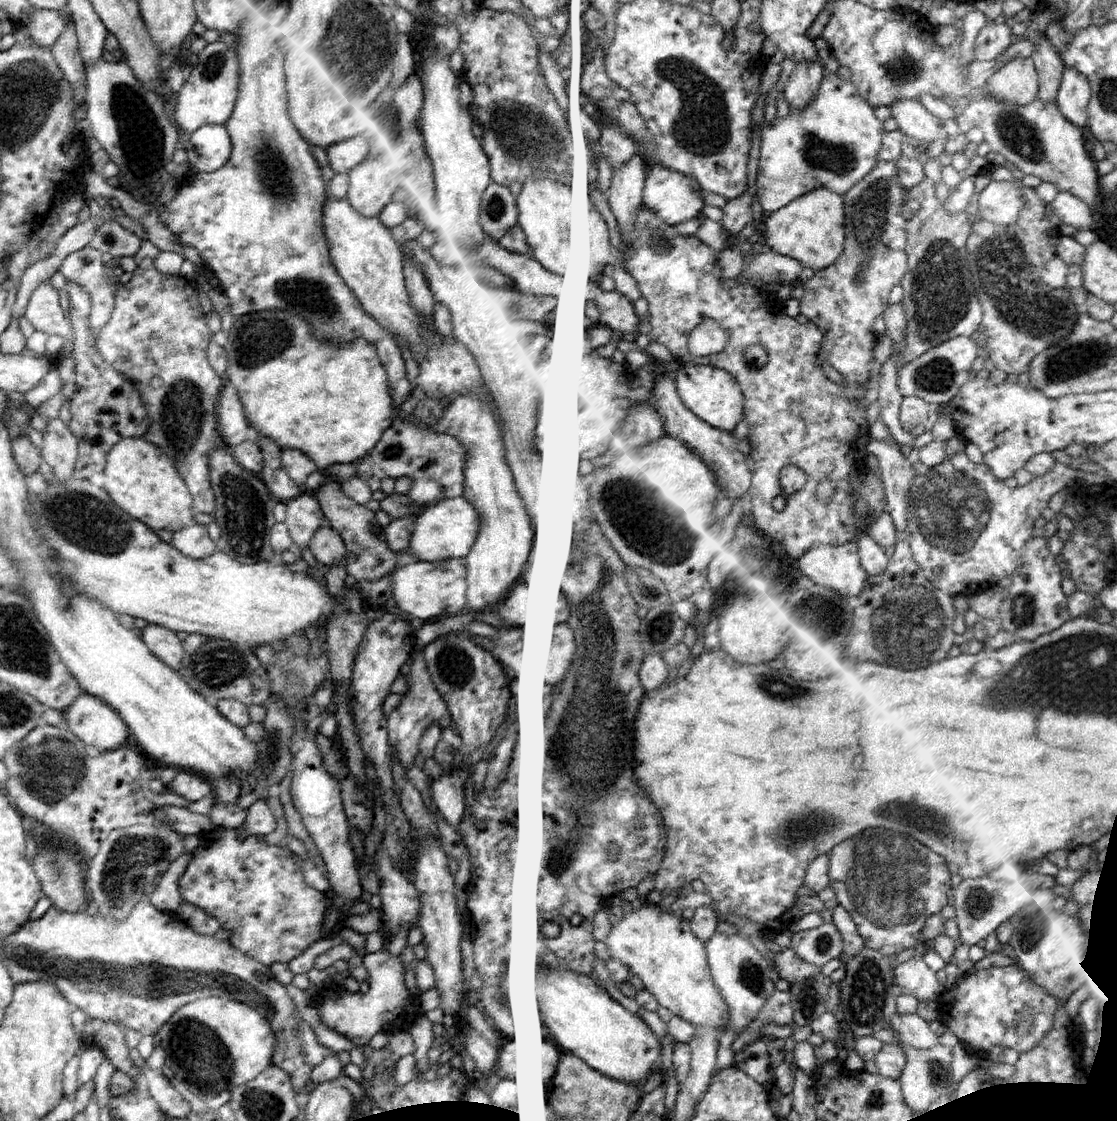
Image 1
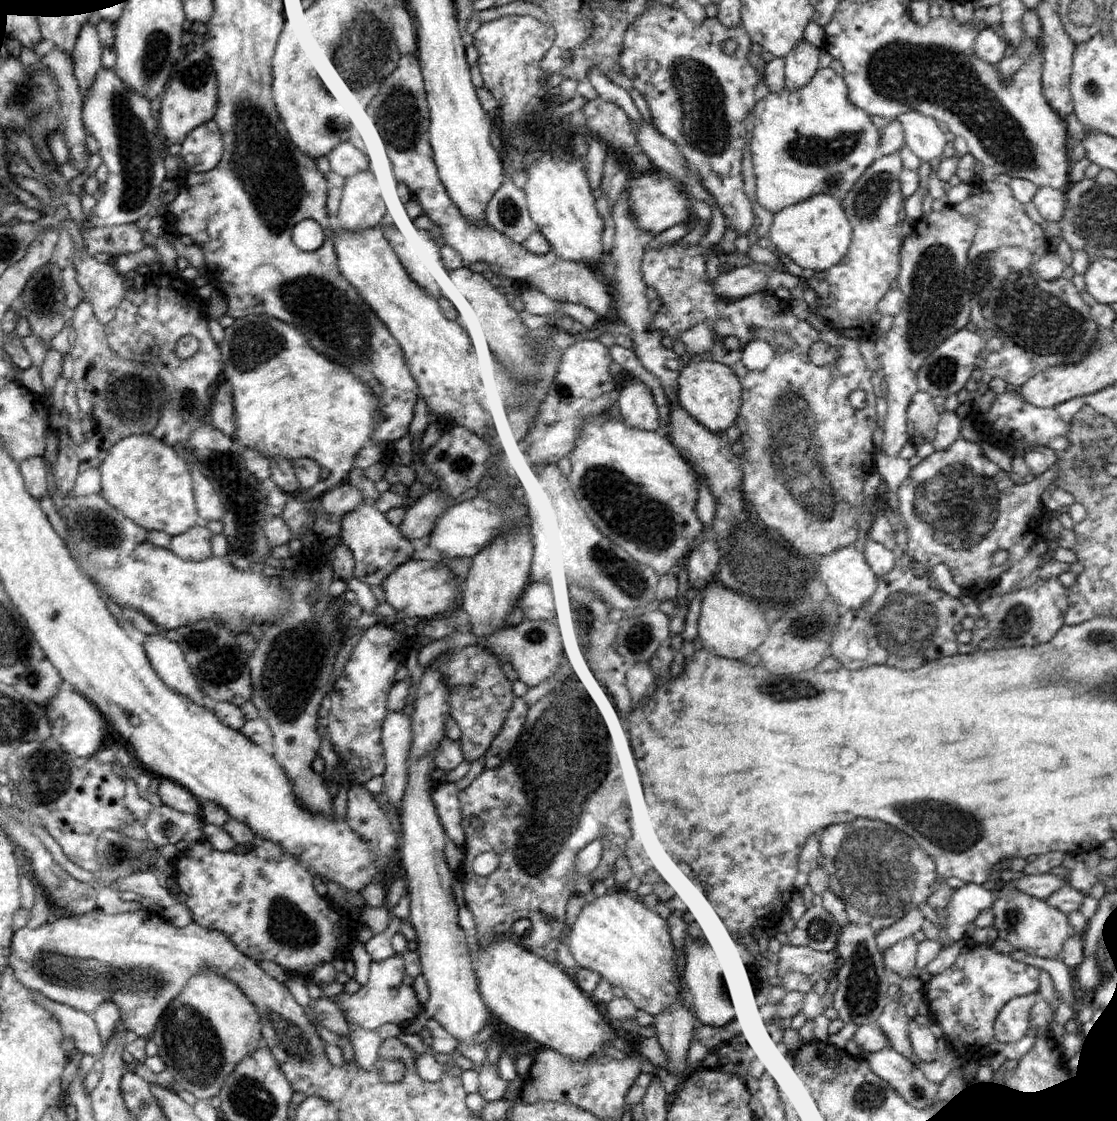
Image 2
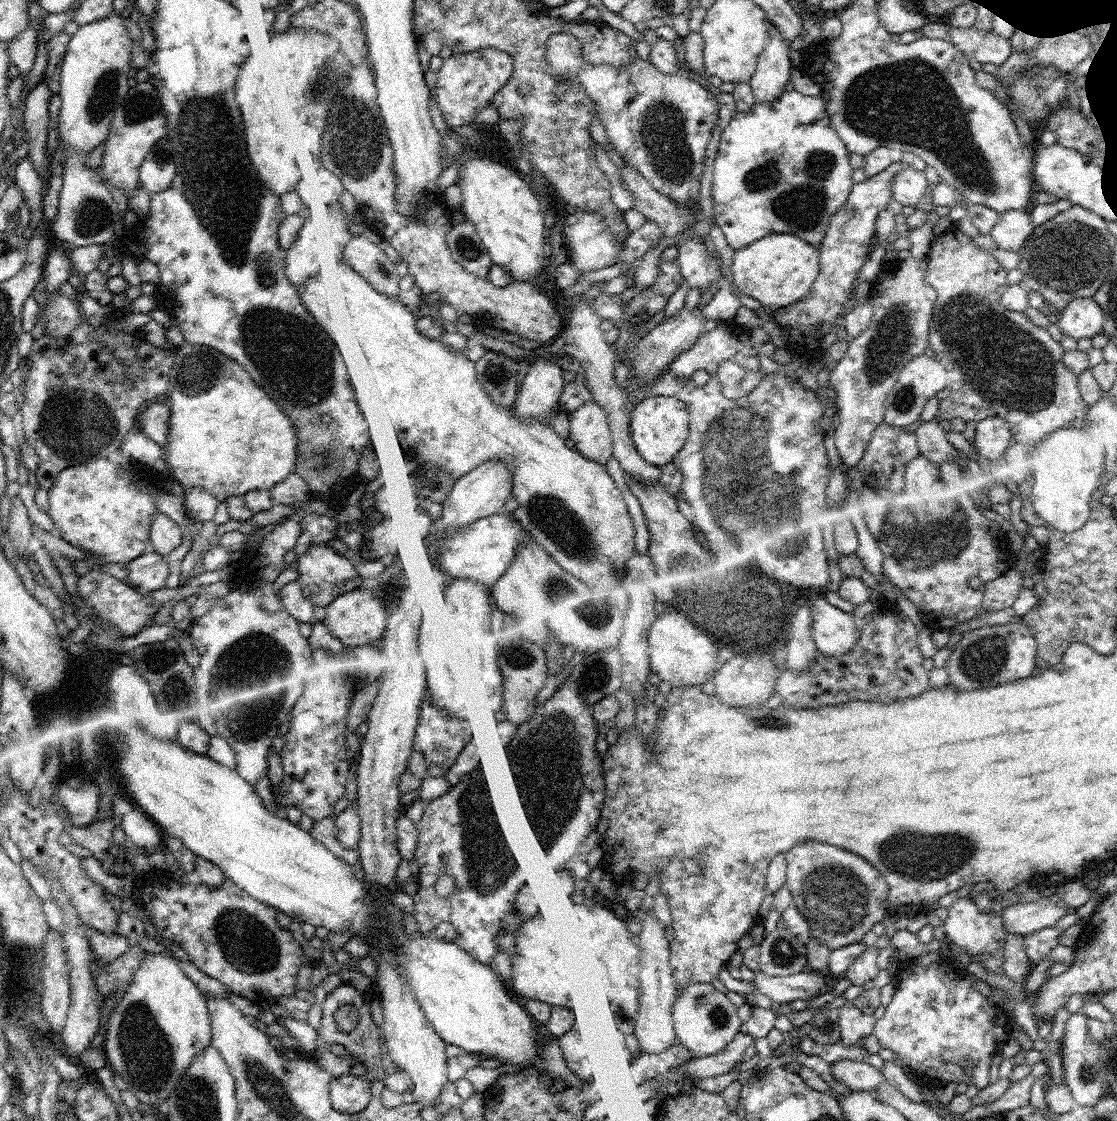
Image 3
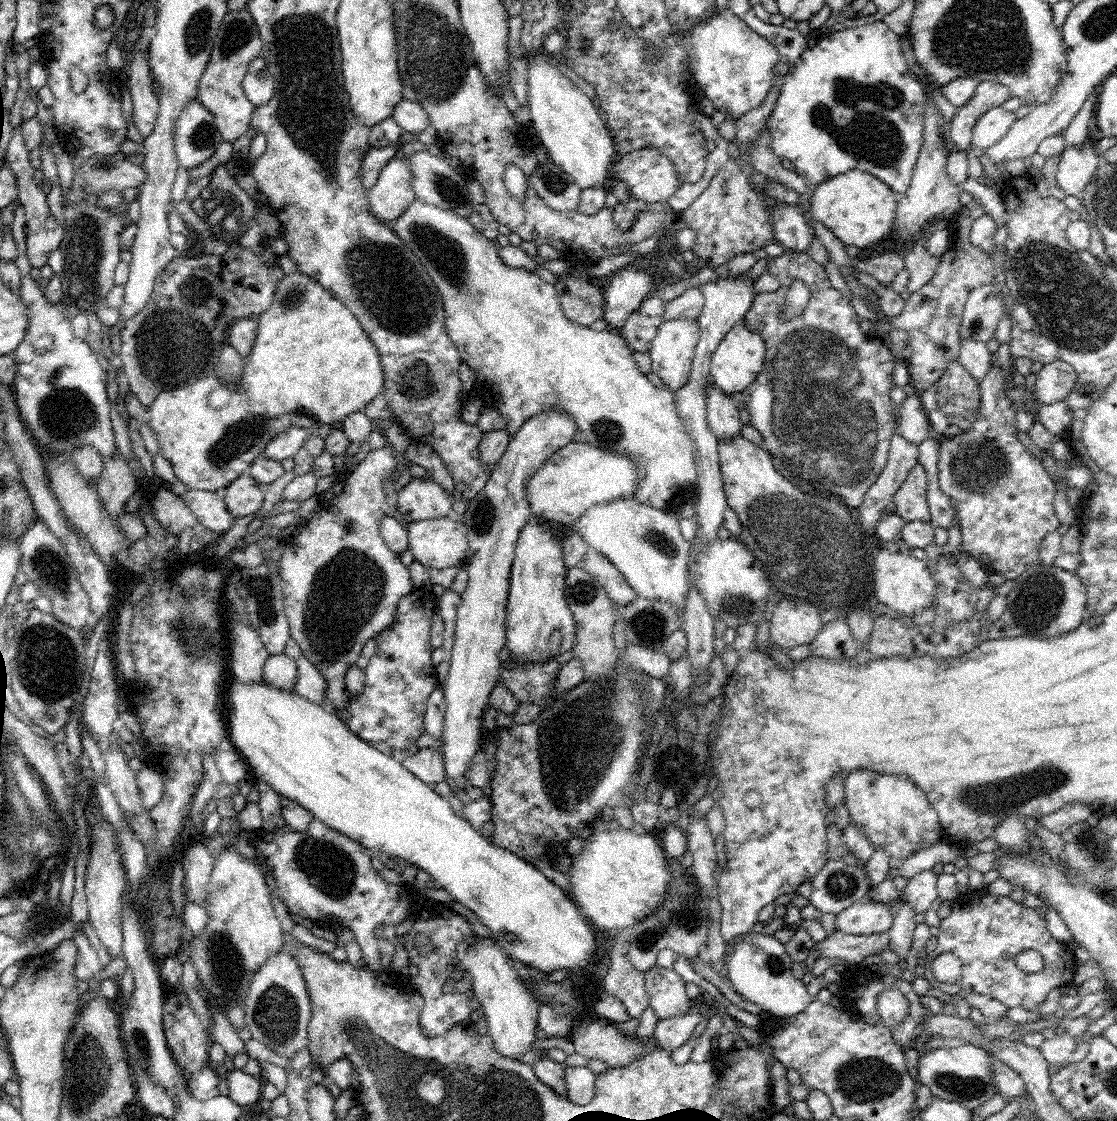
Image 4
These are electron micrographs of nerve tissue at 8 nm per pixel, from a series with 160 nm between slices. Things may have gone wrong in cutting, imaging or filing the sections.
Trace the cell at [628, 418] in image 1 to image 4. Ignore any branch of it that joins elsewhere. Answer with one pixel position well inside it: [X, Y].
[672, 351]

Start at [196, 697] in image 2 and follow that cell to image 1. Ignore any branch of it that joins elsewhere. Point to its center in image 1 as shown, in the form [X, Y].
[163, 642]

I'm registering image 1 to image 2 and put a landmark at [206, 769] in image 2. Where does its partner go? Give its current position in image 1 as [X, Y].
[213, 767]

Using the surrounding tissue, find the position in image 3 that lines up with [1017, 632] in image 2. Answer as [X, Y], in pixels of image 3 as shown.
[994, 663]

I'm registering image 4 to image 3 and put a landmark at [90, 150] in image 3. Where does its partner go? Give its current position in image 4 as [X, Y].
[195, 70]

